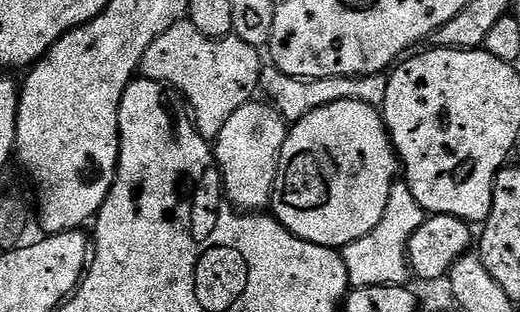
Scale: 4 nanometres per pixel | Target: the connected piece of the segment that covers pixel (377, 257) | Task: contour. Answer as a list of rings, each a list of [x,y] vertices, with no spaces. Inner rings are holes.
[[[396,182],[389,194],[389,206],[385,206],[385,214],[378,226],[355,245],[342,249],[341,255],[347,267],[351,288],[406,285],[407,276],[412,275],[412,270],[407,265],[409,238],[413,238],[413,234],[422,226],[424,219],[425,213],[421,202],[413,198],[406,182]]]

